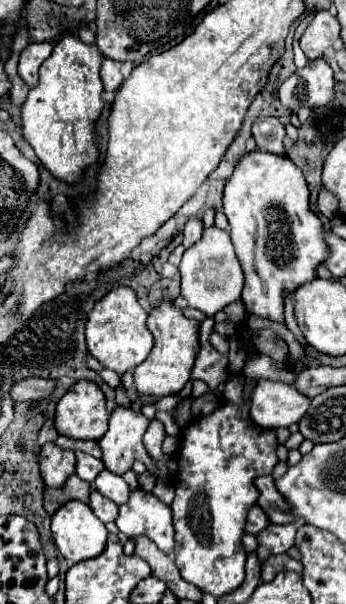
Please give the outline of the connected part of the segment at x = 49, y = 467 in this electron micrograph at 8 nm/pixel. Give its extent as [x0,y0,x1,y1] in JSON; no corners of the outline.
[38,442,76,488]

